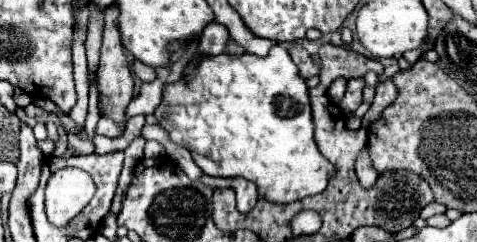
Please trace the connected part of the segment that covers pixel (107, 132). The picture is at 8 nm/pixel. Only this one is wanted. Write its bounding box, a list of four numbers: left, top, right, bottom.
[96,118,126,138]

